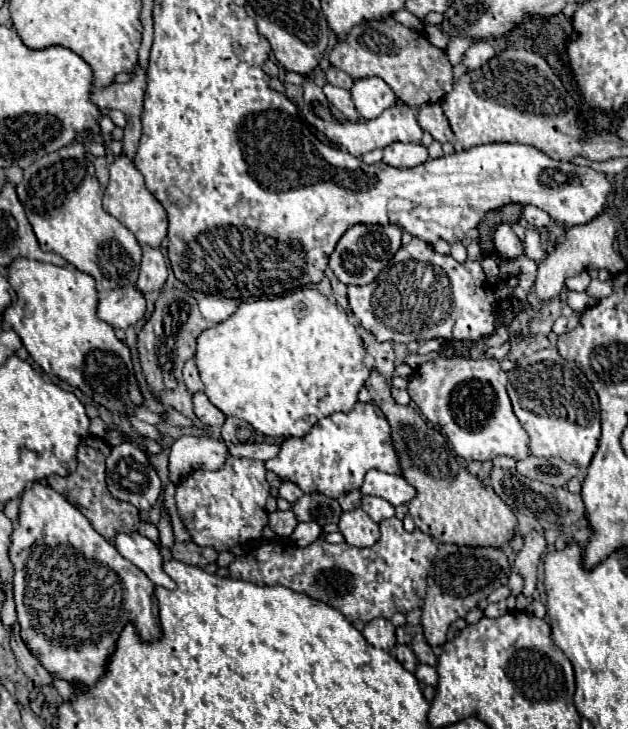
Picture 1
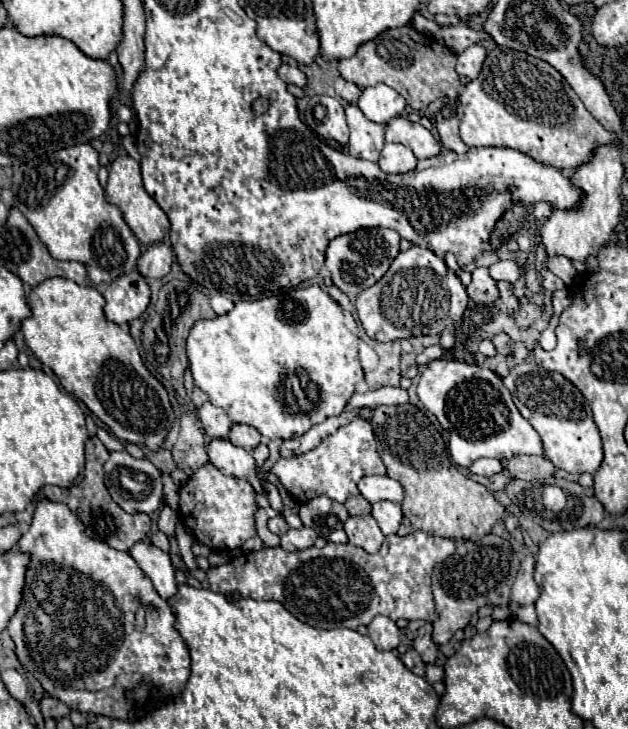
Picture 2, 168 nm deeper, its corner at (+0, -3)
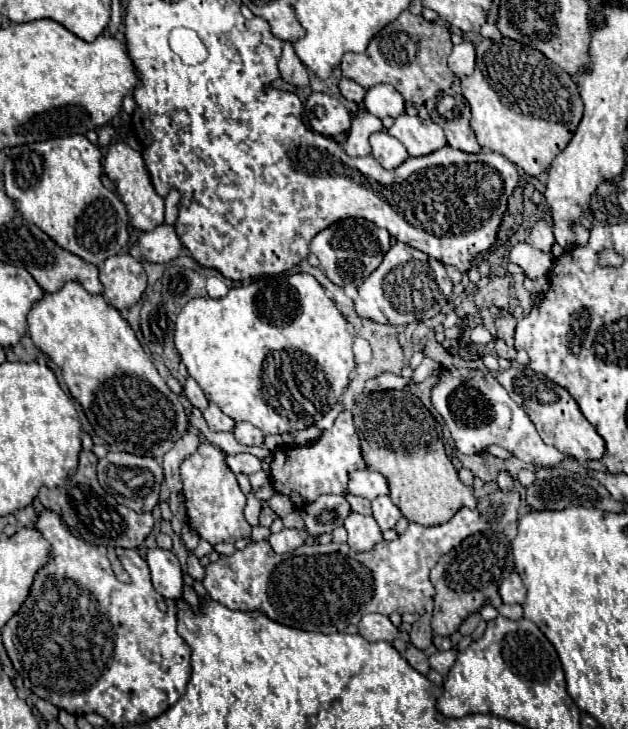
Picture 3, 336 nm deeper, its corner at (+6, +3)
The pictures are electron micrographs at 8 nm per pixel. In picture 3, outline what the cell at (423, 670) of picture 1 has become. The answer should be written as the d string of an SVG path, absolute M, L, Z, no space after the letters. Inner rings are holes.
M437 651L435 655L429 657L429 665L437 673L447 675L447 671L451 669L451 665L455 663L455 655L457 655L457 651Z

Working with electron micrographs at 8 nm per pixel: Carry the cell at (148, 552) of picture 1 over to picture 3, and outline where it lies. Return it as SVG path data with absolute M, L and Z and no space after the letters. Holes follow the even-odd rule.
M147 549L145 561L151 571L153 587L167 599L179 599L183 587L183 571L177 557L165 549Z

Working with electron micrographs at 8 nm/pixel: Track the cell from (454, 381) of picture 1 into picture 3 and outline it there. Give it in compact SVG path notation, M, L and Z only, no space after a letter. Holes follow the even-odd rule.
M445 367L445 371L437 377L437 383L431 387L431 403L449 427L455 449L463 455L483 453L489 445L501 445L517 459L537 467L557 465L563 459L563 453L541 441L533 421L489 371Z

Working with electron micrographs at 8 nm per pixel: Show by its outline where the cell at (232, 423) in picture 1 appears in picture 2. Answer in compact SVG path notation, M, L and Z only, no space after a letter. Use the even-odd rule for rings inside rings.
M233 425L229 441L245 451L253 451L261 443L261 433L251 425Z

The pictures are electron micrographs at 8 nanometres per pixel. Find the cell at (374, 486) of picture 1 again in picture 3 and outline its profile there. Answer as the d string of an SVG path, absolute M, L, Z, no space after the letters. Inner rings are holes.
M361 469L353 471L349 477L349 493L365 497L365 499L375 499L379 495L389 495L389 485L387 479L381 473Z

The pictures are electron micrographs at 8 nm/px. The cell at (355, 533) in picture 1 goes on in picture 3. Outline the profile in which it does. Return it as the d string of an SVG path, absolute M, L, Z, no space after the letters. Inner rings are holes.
M349 513L349 517L345 519L345 529L349 533L347 543L355 551L369 551L373 549L375 543L383 539L381 529L375 523L375 519L359 515L359 513Z

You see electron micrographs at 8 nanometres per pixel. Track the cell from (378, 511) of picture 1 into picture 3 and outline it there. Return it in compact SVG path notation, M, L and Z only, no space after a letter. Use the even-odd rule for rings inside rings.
M381 495L381 497L373 499L371 505L373 505L373 517L375 517L377 525L381 527L381 531L393 529L397 519L401 517L401 511L393 505L393 501L387 495Z

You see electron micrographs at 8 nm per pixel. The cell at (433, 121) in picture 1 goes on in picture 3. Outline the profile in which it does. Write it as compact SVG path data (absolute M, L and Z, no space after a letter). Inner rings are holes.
M429 109L431 121L435 121L447 137L447 143L455 149L467 151L467 153L477 153L481 151L475 133L471 129L471 125L467 125L467 113L469 109L463 109L463 113L455 113L455 117L439 117L439 113L435 113L435 109Z

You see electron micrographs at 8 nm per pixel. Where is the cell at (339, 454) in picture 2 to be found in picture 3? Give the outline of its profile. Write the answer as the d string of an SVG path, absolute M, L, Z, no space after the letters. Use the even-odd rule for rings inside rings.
M343 411L335 419L331 429L325 429L321 437L309 447L285 447L273 453L271 461L271 485L277 493L287 495L297 507L315 501L323 493L345 495L349 471L363 469L365 459L361 453L361 441L353 423L353 413Z

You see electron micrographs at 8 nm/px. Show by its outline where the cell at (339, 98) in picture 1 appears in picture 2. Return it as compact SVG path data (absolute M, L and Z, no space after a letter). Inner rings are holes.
M347 105L345 115L351 129L349 153L357 159L377 161L385 145L385 125L369 121L357 105Z

